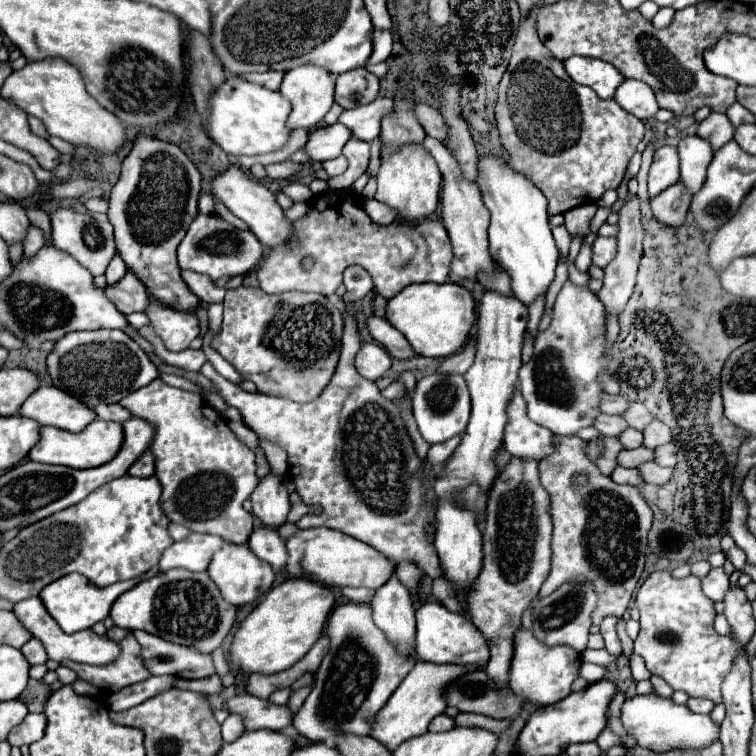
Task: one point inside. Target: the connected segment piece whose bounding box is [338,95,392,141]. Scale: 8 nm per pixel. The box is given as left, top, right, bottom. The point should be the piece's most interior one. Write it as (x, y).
(364, 122)

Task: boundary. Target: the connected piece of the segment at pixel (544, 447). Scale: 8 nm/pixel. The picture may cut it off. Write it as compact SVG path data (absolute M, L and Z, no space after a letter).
M516 391L508 405L508 425L504 435L504 449L510 455L542 461L554 451L552 431L536 425L526 417L526 405L522 393Z

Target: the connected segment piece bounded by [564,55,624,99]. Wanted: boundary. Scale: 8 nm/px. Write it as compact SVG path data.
M570 57L568 61L564 61L564 67L572 81L592 87L602 99L612 99L616 87L624 81L624 77L614 69L614 65L592 57Z

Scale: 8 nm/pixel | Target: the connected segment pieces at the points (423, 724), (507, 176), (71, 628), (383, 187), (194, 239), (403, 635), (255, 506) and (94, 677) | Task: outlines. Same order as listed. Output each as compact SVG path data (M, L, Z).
M418 661L416 667L408 673L408 677L400 683L400 687L388 699L388 705L376 713L376 721L372 721L370 737L386 745L388 751L394 751L400 743L418 737L420 733L428 731L430 721L446 709L444 701L444 687L448 681L454 681L466 671L474 671L476 667L458 667L458 665L434 665L426 661Z
M498 157L480 159L478 171L480 175L476 183L480 185L484 205L490 211L490 255L494 263L510 275L512 293L524 305L532 305L538 295L548 293L558 265L558 247L554 243L546 215L548 201L530 179L516 173Z
M150 569L148 573L144 573L140 579L132 579L132 581L120 581L116 585L108 585L108 587L98 587L98 585L92 585L84 575L80 573L70 573L70 575L64 575L60 579L56 579L54 583L46 585L40 593L40 599L44 601L48 613L54 617L54 621L60 625L62 631L66 633L74 633L74 631L82 631L82 629L88 629L92 627L94 623L98 621L104 621L110 613L110 607L112 603L128 589L132 589L134 585L138 585L140 581L144 579L150 579L158 573L158 569Z
M404 145L400 149L384 149L380 157L380 169L376 175L376 199L398 209L402 221L416 221L428 217L436 211L440 203L440 187L442 175L432 161L432 155L424 149L424 145Z
M198 215L186 231L186 237L178 245L178 265L180 269L192 269L210 275L214 281L222 275L246 275L254 269L264 255L264 247L254 237L252 231L240 231L226 223L218 215Z
M390 577L370 599L374 609L374 623L386 633L390 641L404 653L414 653L416 621L414 603L410 591L400 583L398 577Z
M270 471L264 479L258 481L250 501L252 501L252 511L264 525L280 527L286 523L290 501L288 501L288 489L282 477Z
M128 633L120 641L120 657L116 657L116 661L108 665L86 665L76 661L60 661L60 665L70 667L78 673L80 679L96 685L104 693L120 691L128 685L140 683L150 677L140 657L140 645L132 633Z

